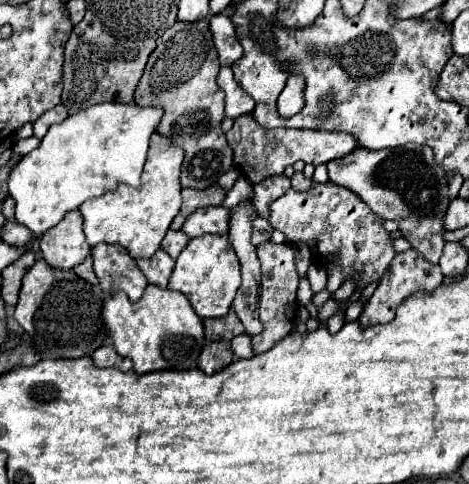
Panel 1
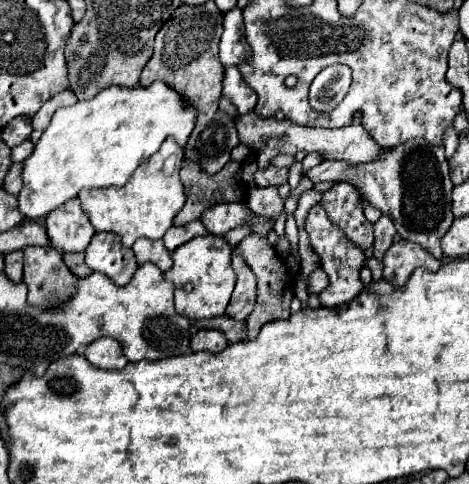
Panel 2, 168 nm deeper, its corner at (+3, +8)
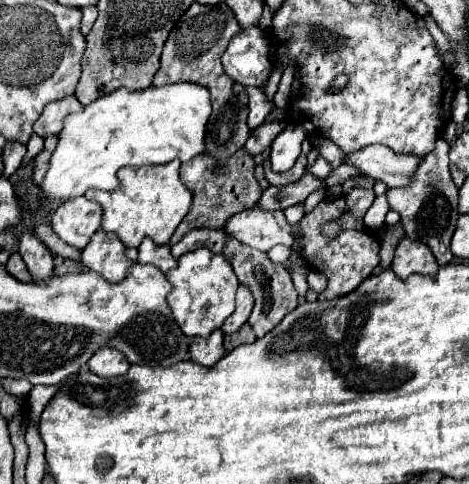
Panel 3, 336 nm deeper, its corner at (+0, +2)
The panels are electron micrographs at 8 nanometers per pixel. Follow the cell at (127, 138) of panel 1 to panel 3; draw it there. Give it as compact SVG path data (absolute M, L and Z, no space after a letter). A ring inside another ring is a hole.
M191 82L169 86L149 86L131 92L119 88L87 104L81 112L63 120L57 146L51 154L49 168L39 184L41 204L53 204L83 196L89 188L115 192L119 190L117 170L123 166L141 168L147 164L165 164L175 156L181 162L203 154L207 121L212 113L210 93Z

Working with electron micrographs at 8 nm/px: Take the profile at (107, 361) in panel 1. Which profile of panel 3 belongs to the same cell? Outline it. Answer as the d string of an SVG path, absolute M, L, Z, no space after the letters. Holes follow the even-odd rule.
M99 348L87 362L89 370L95 372L101 378L113 378L113 376L123 376L129 370L127 358L115 350L115 348Z

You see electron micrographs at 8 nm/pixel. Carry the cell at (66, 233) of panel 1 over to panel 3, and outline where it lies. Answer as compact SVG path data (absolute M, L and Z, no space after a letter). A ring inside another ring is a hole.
M83 196L63 202L51 220L53 232L69 246L83 250L91 236L99 230L101 206Z

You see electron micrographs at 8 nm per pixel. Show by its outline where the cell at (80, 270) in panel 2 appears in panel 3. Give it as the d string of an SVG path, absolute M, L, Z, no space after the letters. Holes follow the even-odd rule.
M55 256L55 274L57 276L65 276L65 274L79 274L83 272L83 264L77 260L69 260L69 258L59 258Z

